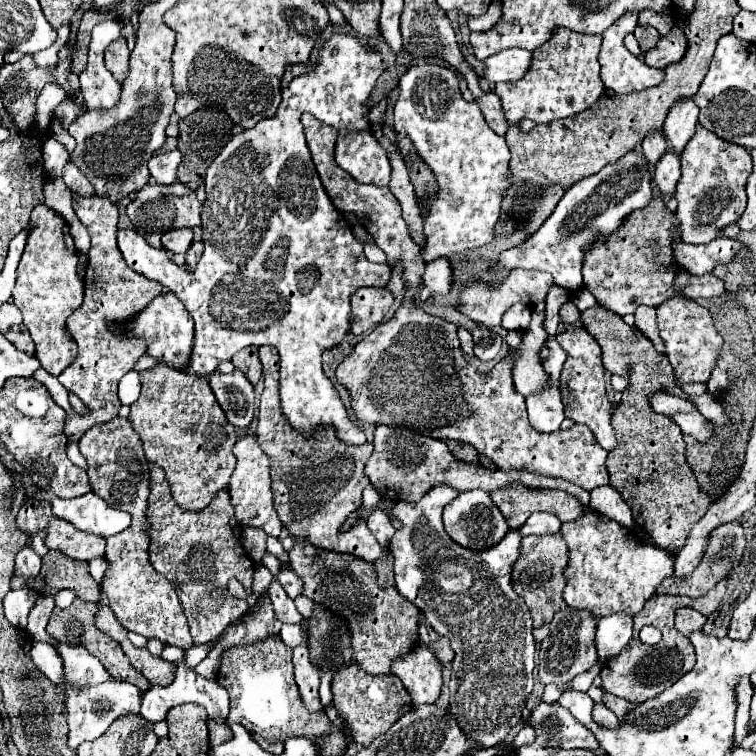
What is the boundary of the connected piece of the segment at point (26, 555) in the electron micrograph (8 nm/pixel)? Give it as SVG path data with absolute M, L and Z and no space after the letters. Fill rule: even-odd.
M26 545L16 557L16 577L32 579L38 577L38 573L40 573L40 557L30 545Z

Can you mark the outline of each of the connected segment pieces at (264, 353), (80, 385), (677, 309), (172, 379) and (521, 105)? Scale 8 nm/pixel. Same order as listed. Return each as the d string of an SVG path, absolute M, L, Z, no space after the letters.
M258 347L260 363L264 367L264 391L258 411L258 443L270 459L270 477L274 507L282 525L290 531L292 539L306 539L318 549L350 553L364 561L374 563L384 549L378 543L350 543L340 541L346 517L360 507L362 491L370 483L364 475L364 465L372 455L372 443L360 447L346 447L334 437L334 429L322 429L312 439L304 439L292 431L280 411L278 397L278 355L274 347Z
M74 195L78 203L74 211L78 219L88 227L92 237L90 247L90 261L84 277L84 303L80 309L68 317L66 327L70 329L74 341L78 343L78 355L72 365L58 375L58 381L74 395L78 395L84 405L90 409L88 415L68 413L66 415L66 437L70 441L80 441L80 437L96 423L110 421L118 415L120 399L118 399L118 381L134 367L134 363L146 353L146 343L142 339L122 339L114 333L106 333L106 321L126 321L138 311L142 311L154 297L162 293L162 287L156 281L150 281L138 273L134 273L122 259L122 253L116 245L116 231L118 231L118 209L106 197L80 197Z
M674 295L666 299L662 305L658 305L658 327L660 327L660 337L666 345L666 355L670 359L670 365L674 367L676 381L680 385L708 383L724 345L720 333L714 327L710 311L686 295Z
M156 365L152 369L142 371L140 381L142 381L142 395L130 407L130 417L128 417L132 423L132 429L140 435L144 443L146 459L164 469L174 501L182 509L198 513L216 497L218 491L228 487L228 481L236 465L236 459L232 457L232 447L238 439L236 429L228 423L224 411L220 409L204 377L198 377L194 373L184 373L168 365Z
M554 29L550 41L532 51L532 65L522 79L518 79L516 83L496 83L494 87L494 93L502 101L508 125L514 125L514 121L520 121L524 117L532 119L534 123L566 119L594 105L604 91L598 65L600 45L600 35L574 33L570 29Z

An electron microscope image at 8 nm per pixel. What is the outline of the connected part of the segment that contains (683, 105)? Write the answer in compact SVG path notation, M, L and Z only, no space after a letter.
M692 99L678 101L670 109L664 129L662 129L668 149L674 151L676 155L680 155L684 151L686 143L692 139L696 125L698 125L698 107L694 105L694 101Z

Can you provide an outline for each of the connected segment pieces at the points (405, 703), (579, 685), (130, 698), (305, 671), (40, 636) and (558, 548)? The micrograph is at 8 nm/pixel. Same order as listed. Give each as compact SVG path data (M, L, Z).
M356 663L340 669L332 681L332 705L340 717L350 721L350 737L354 743L368 747L378 735L386 733L404 713L412 709L410 695L396 675L368 675Z
M596 663L594 665L594 669L590 669L590 671L586 671L586 675L578 675L574 681L572 681L572 689L578 689L578 691L588 691L590 687L592 687L592 681L594 681L594 677L600 673L600 663Z
M108 681L84 691L70 689L66 699L66 711L68 711L68 727L70 737L68 745L70 749L76 749L84 741L94 741L96 737L104 735L104 731L110 727L110 723L120 717L122 713L138 713L142 701L142 691L126 681Z
M304 643L292 651L292 661L294 661L294 669L296 669L296 683L300 689L300 697L306 705L306 709L310 709L310 713L320 711L322 709L320 697L318 697L320 671L314 669L314 665L310 665L308 647Z
M42 595L38 599L38 603L34 605L34 609L32 609L30 617L28 617L28 627L26 627L26 631L30 633L30 637L34 641L48 641L52 645L56 643L56 639L52 639L46 633L46 629L44 629L46 623L48 623L48 617L52 613L52 609L54 609L54 599L50 595Z
M560 533L554 535L542 535L542 537L524 537L520 547L520 557L512 569L512 585L514 591L526 601L534 627L542 627L544 623L550 623L554 613L560 611L562 605L562 591L566 585L564 569L568 563L568 547Z

